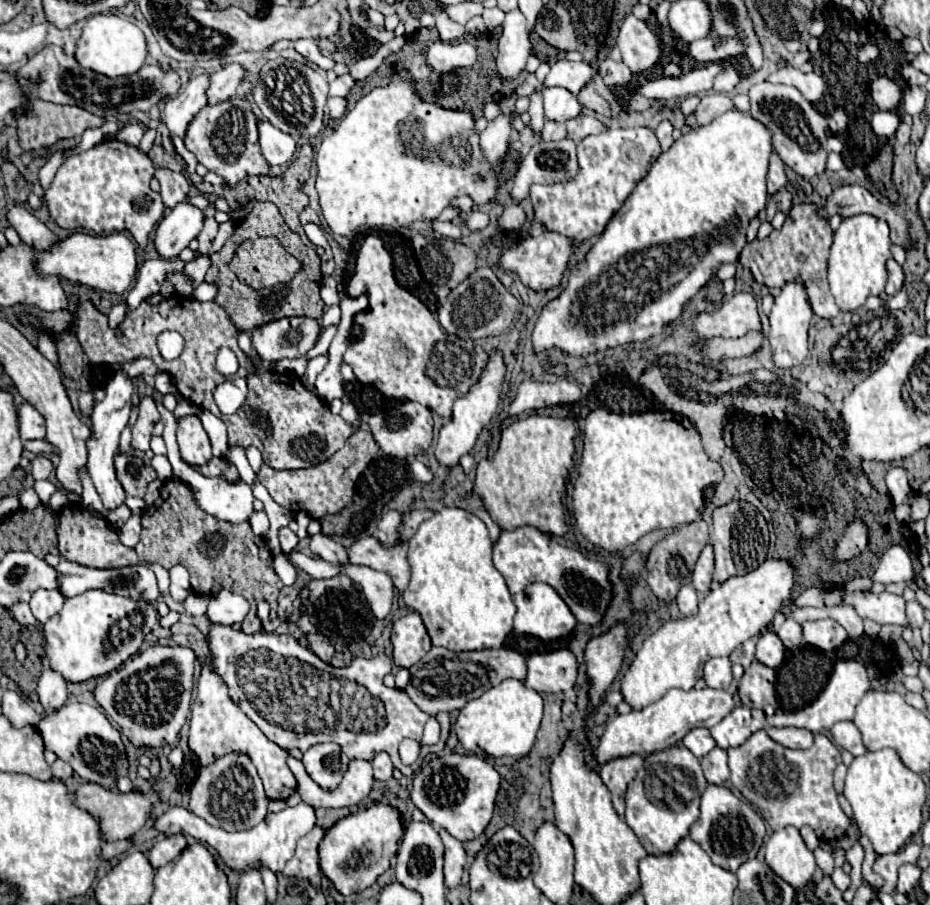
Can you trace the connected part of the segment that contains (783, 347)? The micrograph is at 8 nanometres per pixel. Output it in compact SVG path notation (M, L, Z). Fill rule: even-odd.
M787 284L779 296L775 296L773 310L769 314L771 330L769 330L769 344L771 344L771 360L777 368L793 368L799 366L807 358L807 330L811 322L811 308L807 304L807 294L799 284Z

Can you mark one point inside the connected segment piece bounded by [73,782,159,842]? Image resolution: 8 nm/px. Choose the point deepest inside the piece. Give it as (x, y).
(120, 815)

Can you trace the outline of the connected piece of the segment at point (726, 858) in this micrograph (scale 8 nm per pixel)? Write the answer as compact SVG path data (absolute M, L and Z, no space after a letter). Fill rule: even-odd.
M709 784L701 796L701 814L693 822L689 836L709 854L713 864L723 870L737 872L743 862L757 856L765 836L765 822L749 802L739 800L729 788Z

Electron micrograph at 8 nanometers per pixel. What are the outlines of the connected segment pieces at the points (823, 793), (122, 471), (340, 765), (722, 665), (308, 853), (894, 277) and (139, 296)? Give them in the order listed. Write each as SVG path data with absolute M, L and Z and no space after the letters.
M759 730L745 744L727 752L731 784L759 808L771 830L811 826L821 842L835 842L845 834L849 818L841 810L833 788L833 770L841 762L841 752L825 734L815 734L815 744L807 750L791 750Z
M117 454L115 456L115 468L117 468L117 478L119 478L121 486L129 496L143 498L147 484L155 478L155 470L149 470L143 464L143 460L137 456Z
M333 742L329 744L315 744L307 752L303 752L303 766L307 774L321 786L321 788L335 788L347 770L349 758L341 754L341 748Z
M727 656L707 660L705 668L703 668L703 680L707 682L709 688L723 688L723 690L727 690L731 686L731 682L733 682L731 660Z
M315 826L307 836L297 842L293 858L285 865L283 874L295 880L307 880L313 886L319 884L319 854L317 846L325 834L323 826Z
M887 260L887 272L889 272L889 280L887 280L885 292L887 292L887 296L893 296L903 286L903 270L895 260Z
M178 257L169 260L149 261L144 260L139 270L139 280L135 282L133 290L129 292L129 296L125 298L125 306L127 312L135 310L149 294L159 292L159 286L165 282L165 274L167 272L181 272L185 264Z

